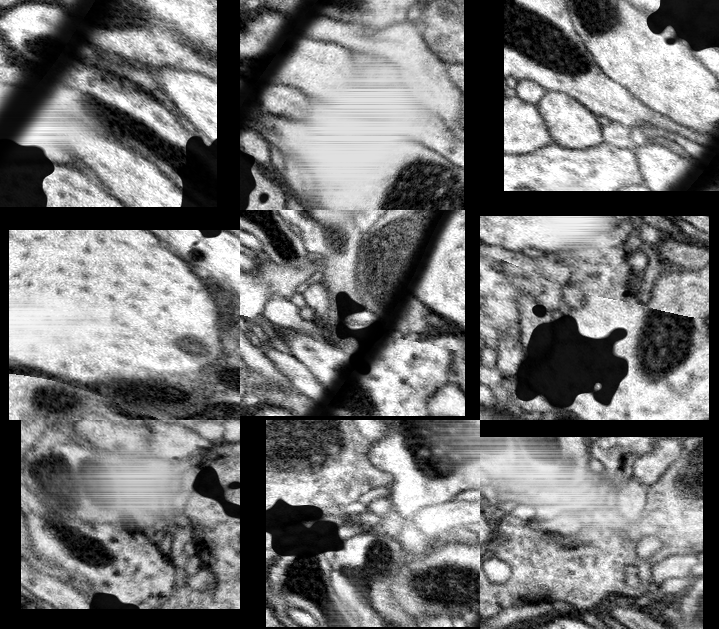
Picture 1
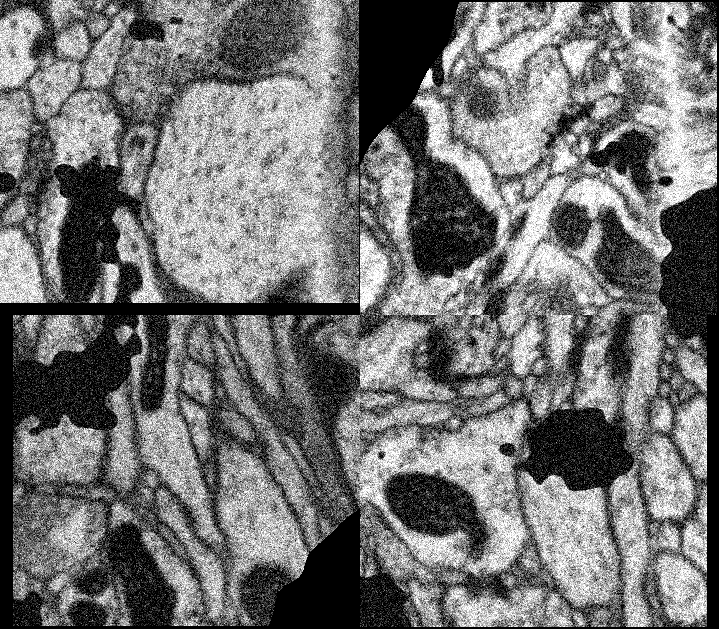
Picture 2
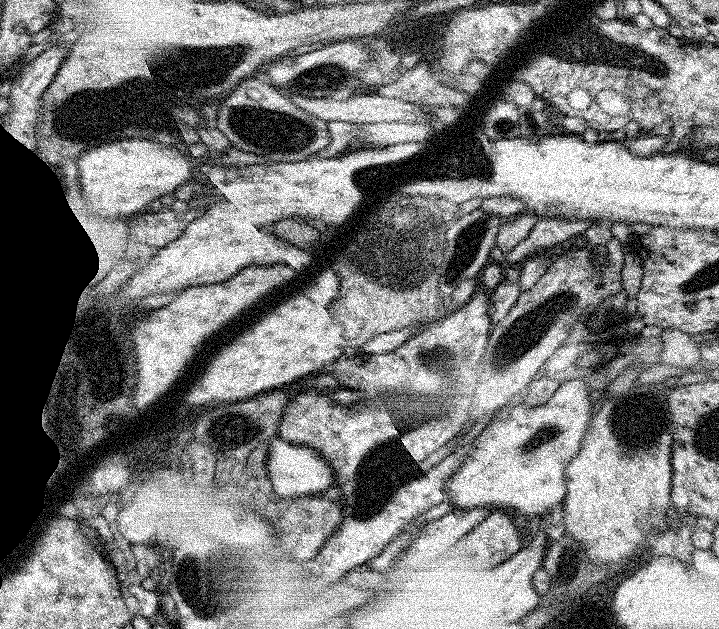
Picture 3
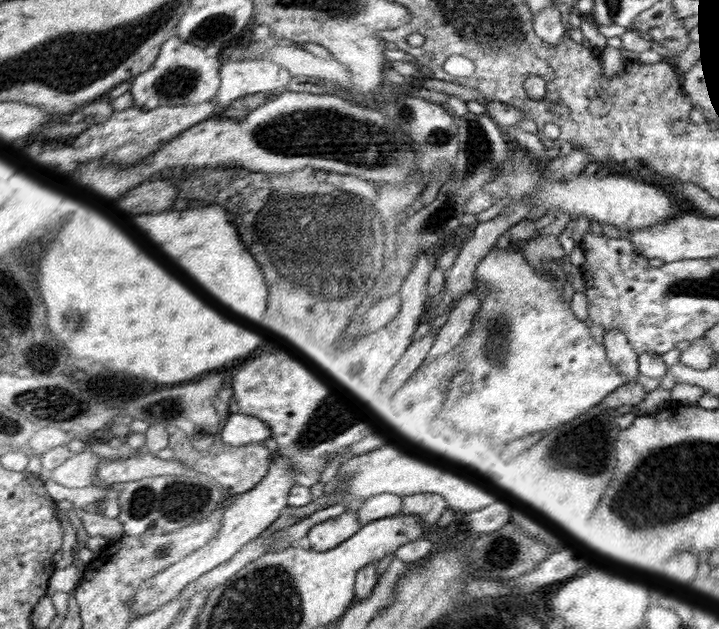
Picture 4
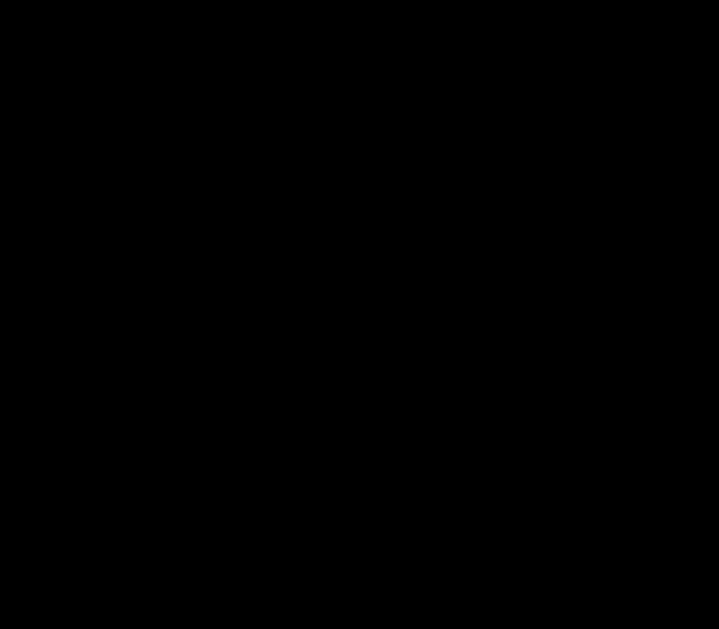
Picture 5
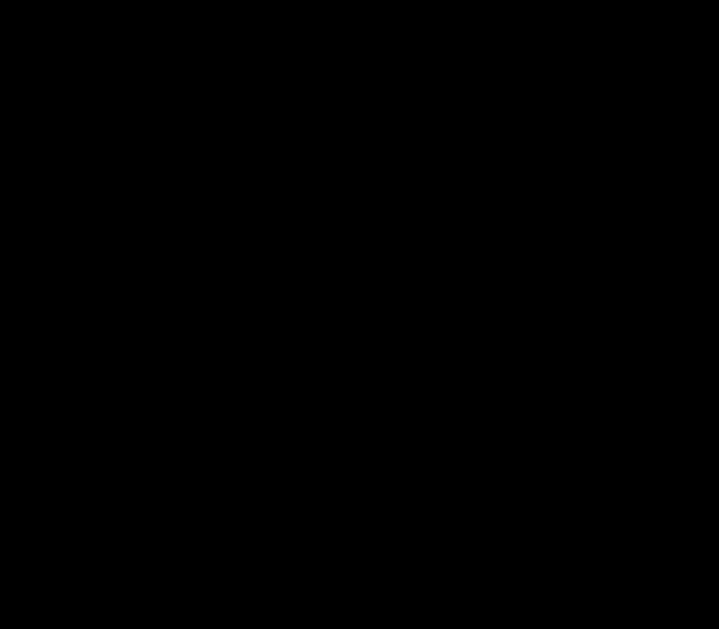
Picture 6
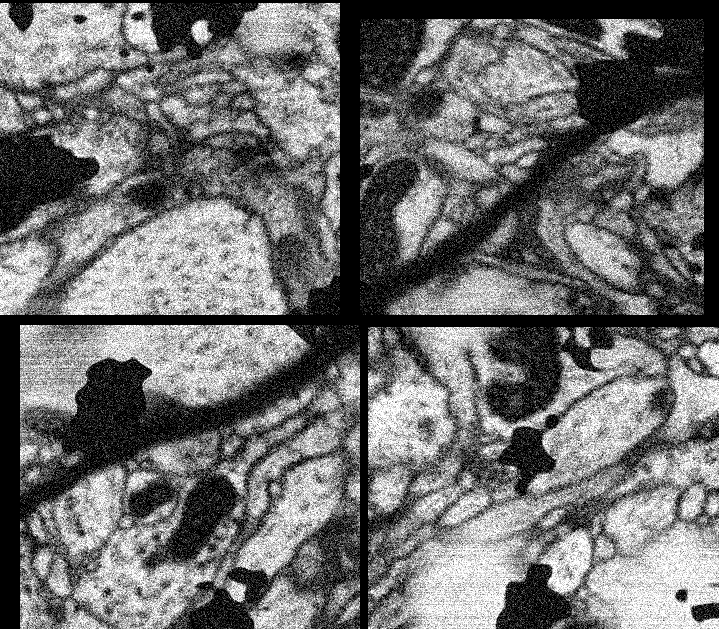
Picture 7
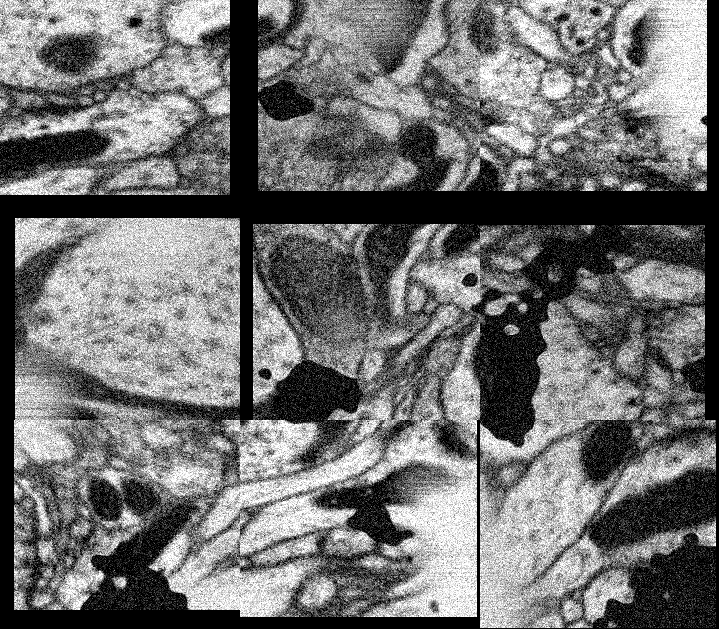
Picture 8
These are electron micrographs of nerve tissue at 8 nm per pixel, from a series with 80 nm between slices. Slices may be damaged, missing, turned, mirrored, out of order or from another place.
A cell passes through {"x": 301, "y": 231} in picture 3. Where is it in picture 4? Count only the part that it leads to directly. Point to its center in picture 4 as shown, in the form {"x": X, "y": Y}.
{"x": 151, "y": 197}

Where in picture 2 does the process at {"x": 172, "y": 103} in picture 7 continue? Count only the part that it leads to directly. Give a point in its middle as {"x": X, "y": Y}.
{"x": 99, "y": 69}

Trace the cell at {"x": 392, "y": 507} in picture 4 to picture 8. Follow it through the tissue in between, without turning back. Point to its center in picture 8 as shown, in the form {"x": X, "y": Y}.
{"x": 342, "y": 543}

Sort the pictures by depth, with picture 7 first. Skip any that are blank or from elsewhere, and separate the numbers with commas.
7, 2, 8, 1, 4, 3

